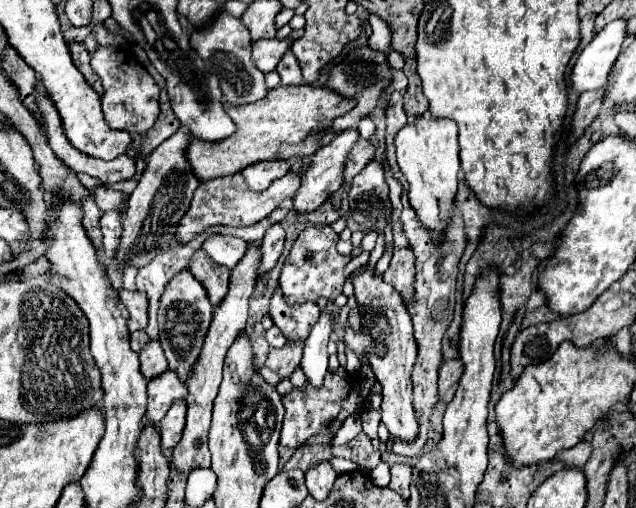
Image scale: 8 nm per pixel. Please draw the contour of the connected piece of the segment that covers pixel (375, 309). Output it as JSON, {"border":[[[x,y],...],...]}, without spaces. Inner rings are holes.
{"border":[[[364,266],[362,272],[352,272],[350,280],[354,284],[354,294],[356,294],[356,302],[362,308],[362,312],[368,312],[372,316],[372,326],[362,326],[362,330],[366,334],[370,334],[372,338],[372,346],[368,348],[368,362],[382,386],[382,422],[386,424],[386,428],[390,430],[390,434],[394,434],[398,440],[408,440],[412,442],[416,432],[418,432],[418,424],[414,420],[414,408],[412,408],[412,396],[410,396],[410,368],[414,366],[416,360],[416,344],[414,344],[414,330],[412,330],[412,318],[404,306],[402,296],[394,290],[394,286],[386,284],[382,280],[382,276],[374,274],[372,266]],[[384,316],[388,320],[390,326],[390,334],[384,334],[382,328],[376,324],[376,318]],[[382,344],[386,348],[384,356],[376,354],[376,346]]]}

